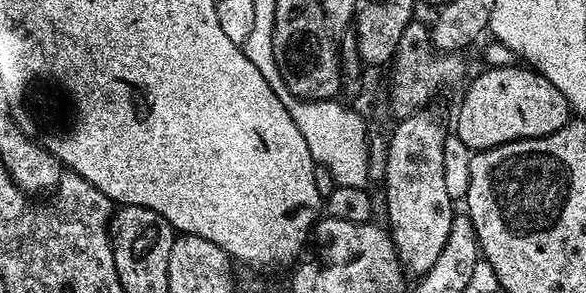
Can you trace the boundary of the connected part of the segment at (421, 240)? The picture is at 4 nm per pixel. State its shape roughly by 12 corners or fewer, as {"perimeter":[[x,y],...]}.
{"perimeter":[[435,106],[386,141],[386,227],[408,273],[441,258],[457,215]]}

